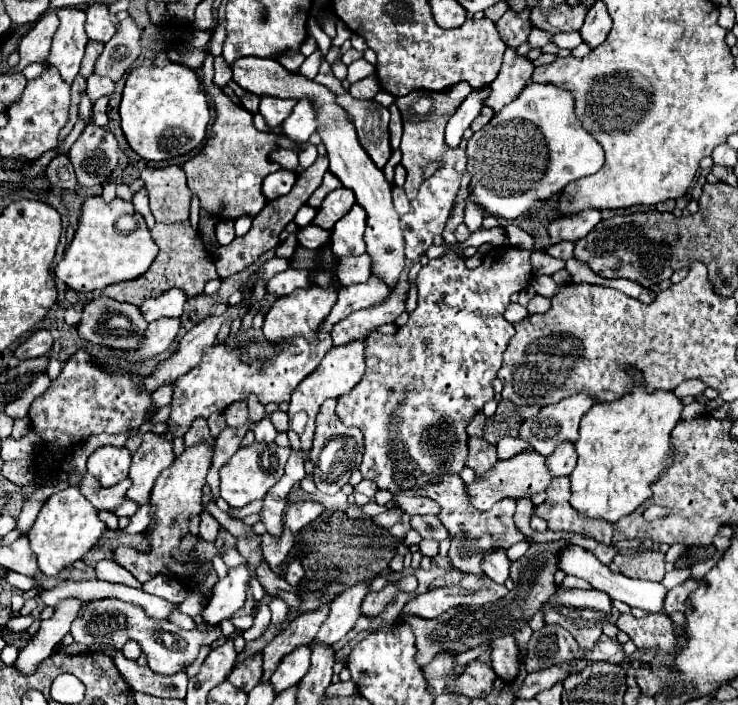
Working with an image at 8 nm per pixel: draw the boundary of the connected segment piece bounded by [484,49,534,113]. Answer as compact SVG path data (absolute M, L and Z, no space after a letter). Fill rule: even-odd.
M506 49L502 69L498 77L490 83L490 95L486 97L484 105L488 105L494 113L500 113L504 105L518 99L532 71L534 71L532 61L516 55L516 49Z

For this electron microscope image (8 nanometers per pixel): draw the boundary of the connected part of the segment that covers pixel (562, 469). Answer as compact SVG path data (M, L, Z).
M562 443L556 447L552 455L548 455L546 465L550 467L550 475L554 477L568 477L576 465L576 451L572 443Z

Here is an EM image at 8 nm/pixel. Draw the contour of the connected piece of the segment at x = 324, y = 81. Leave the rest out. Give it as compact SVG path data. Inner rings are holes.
M322 55L322 65L320 65L320 71L318 71L318 77L316 77L314 81L318 81L318 85L326 85L326 87L328 87L332 93L336 93L336 95L344 93L342 83L332 75L330 63L324 59L324 55Z

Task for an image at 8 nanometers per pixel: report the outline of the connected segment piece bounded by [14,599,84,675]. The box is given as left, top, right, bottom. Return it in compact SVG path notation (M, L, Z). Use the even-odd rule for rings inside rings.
M64 599L56 605L54 615L48 621L42 621L40 629L30 637L28 645L18 651L18 659L14 661L14 667L22 675L34 673L36 667L52 655L54 647L70 631L70 623L76 619L82 605L80 599Z

